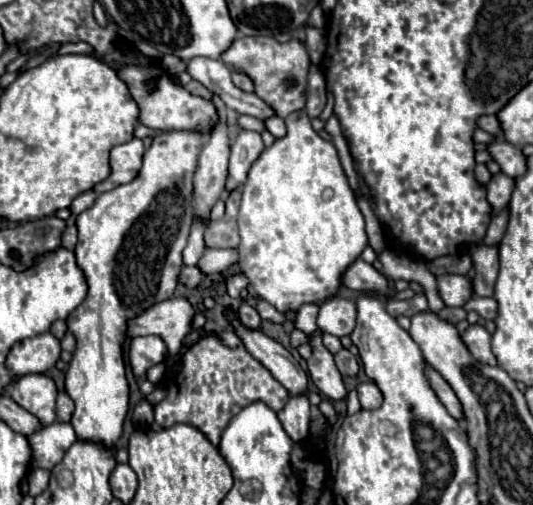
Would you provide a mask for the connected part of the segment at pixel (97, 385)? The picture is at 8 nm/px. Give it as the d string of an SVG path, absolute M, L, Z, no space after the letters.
M173 129L155 135L151 147L145 151L143 167L137 177L131 183L101 193L95 205L77 217L79 243L75 247L75 257L87 281L87 297L65 319L77 341L73 359L65 373L65 389L75 403L71 425L79 439L99 441L105 447L113 447L123 431L123 421L129 409L129 385L123 361L127 327L129 321L139 317L147 307L171 299L179 283L183 267L181 251L187 245L193 223L193 175L205 137L207 133L199 129Z

